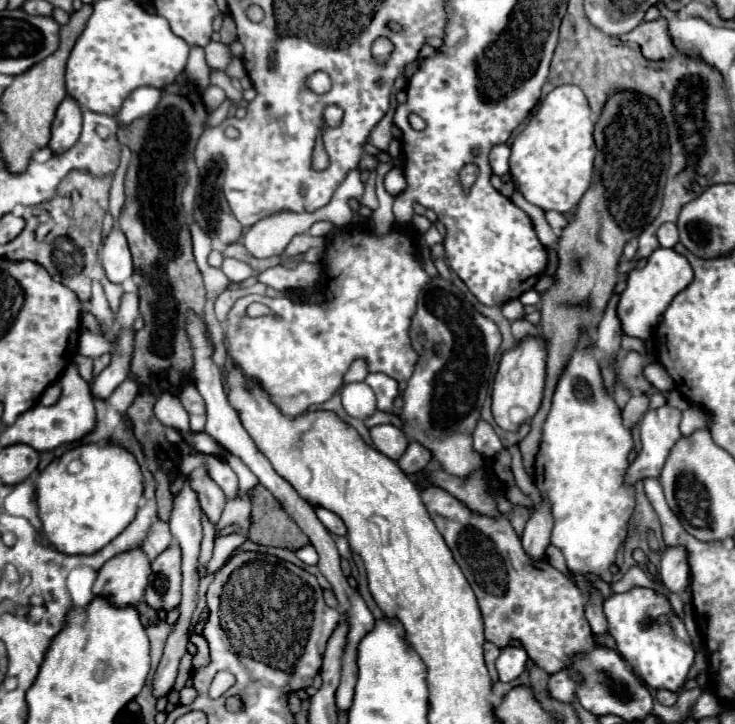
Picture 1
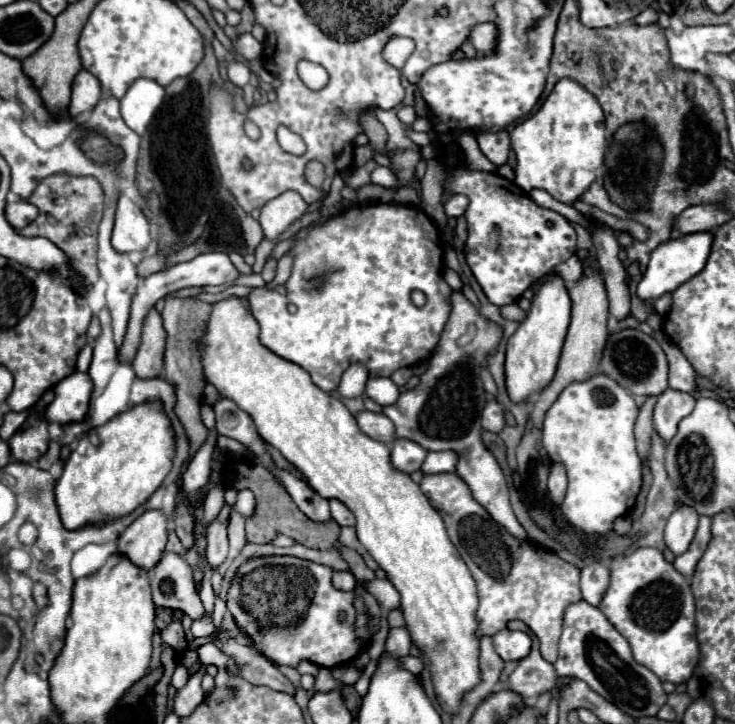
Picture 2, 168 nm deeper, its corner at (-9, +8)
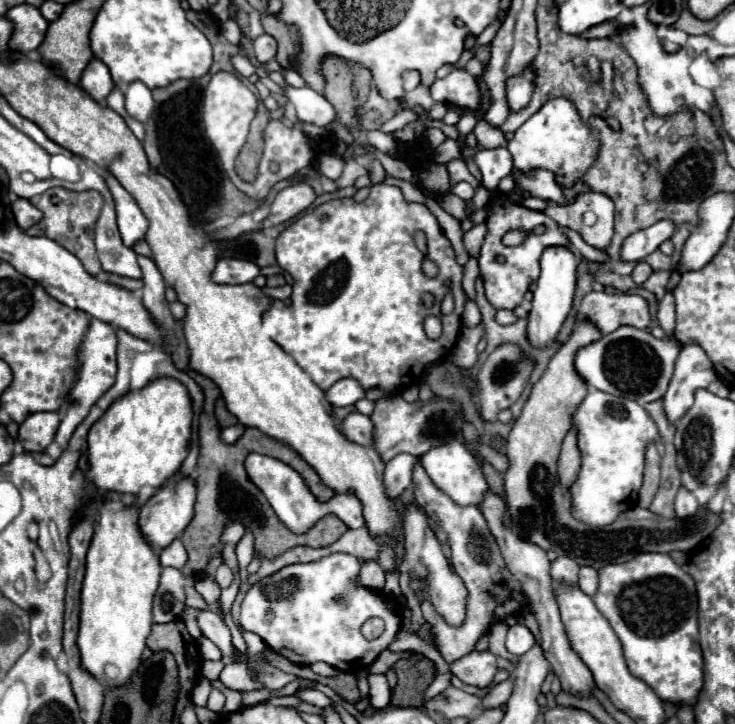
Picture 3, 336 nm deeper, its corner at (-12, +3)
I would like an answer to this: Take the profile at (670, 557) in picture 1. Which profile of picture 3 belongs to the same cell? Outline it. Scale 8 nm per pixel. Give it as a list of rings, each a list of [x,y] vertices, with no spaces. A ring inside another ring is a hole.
[[[680,488],[676,496],[676,518],[692,518],[698,508],[700,504],[692,496],[692,492],[688,492],[686,488]]]

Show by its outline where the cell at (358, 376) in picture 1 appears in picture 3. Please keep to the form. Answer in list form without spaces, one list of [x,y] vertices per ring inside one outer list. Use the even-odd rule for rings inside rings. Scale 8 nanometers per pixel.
[[[342,378],[326,392],[326,398],[332,406],[350,406],[362,400],[364,394],[366,392],[360,382],[356,382],[356,378]]]

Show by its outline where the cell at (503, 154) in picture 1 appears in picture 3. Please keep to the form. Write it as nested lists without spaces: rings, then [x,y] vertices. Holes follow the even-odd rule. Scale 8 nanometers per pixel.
[[[506,148],[476,152],[476,164],[482,172],[482,186],[490,192],[494,192],[498,182],[512,172],[512,156]]]

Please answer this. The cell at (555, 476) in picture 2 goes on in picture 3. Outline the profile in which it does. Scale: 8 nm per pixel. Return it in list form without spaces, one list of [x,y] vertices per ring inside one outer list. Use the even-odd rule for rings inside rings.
[[[570,430],[570,434],[562,442],[562,452],[558,458],[558,478],[564,488],[572,486],[580,470],[580,454],[576,448],[576,432]]]

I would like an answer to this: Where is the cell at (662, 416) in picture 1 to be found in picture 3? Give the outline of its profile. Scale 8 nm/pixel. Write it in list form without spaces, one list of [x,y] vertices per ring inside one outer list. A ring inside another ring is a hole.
[[[698,344],[682,346],[668,392],[664,394],[664,412],[668,422],[676,424],[692,408],[696,390],[708,388],[716,378],[712,362]]]

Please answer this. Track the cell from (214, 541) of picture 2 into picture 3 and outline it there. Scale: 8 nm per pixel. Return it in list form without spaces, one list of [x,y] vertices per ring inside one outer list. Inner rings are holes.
[[[222,564],[222,566],[218,568],[218,572],[216,572],[216,584],[218,584],[220,588],[226,588],[226,586],[232,584],[232,570],[230,570],[226,564]]]

